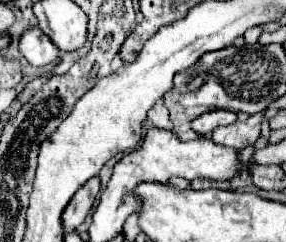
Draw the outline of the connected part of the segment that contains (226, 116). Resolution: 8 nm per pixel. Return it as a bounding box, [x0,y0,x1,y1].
[192,109,238,135]

